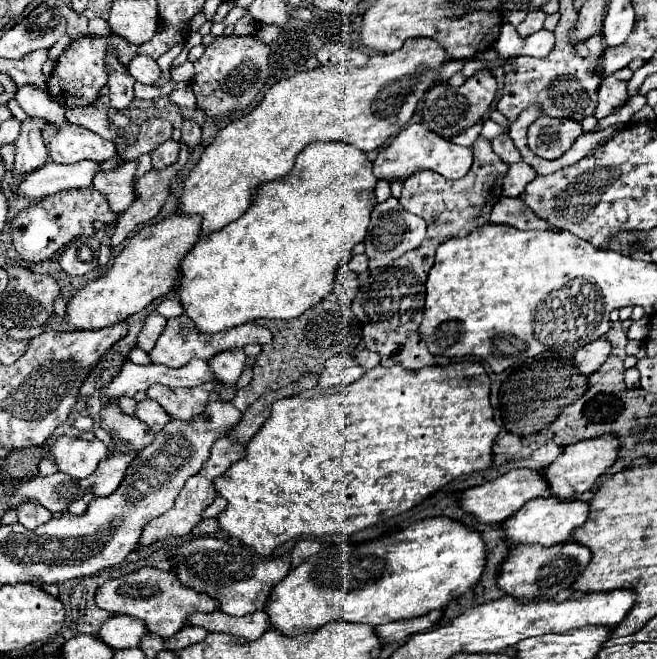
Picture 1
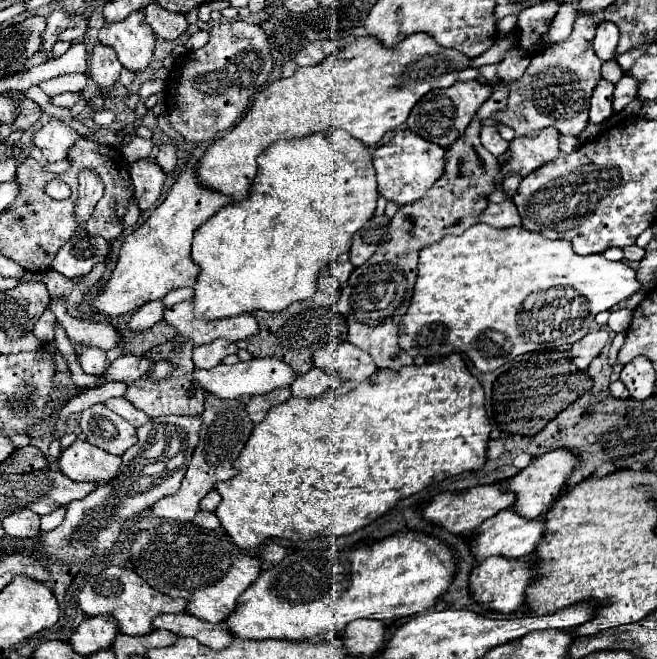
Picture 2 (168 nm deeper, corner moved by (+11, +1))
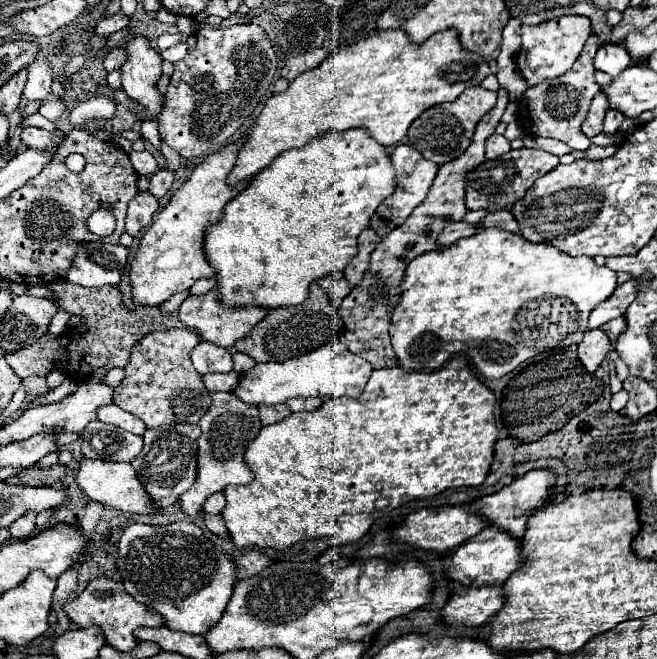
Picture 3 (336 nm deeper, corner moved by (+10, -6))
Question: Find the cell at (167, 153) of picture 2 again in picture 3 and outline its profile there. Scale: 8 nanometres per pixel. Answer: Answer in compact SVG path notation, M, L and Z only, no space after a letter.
M159 169L149 181L149 193L155 199L163 199L165 193L171 189L171 183L173 183L173 173L167 169Z

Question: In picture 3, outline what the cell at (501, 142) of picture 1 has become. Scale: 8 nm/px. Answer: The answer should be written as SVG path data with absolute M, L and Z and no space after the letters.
M493 133L493 135L487 139L487 151L485 151L485 157L487 157L487 159L497 159L497 157L505 155L509 149L511 149L509 141L507 141L503 135Z

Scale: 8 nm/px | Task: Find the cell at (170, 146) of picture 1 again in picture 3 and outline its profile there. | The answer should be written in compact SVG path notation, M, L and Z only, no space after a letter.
M137 193L137 197L129 203L129 209L127 209L125 231L137 237L141 229L151 225L157 207L159 207L159 201L151 193Z

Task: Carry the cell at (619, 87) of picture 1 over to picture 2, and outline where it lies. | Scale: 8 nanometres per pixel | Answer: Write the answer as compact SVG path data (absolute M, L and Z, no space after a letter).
M600 80L600 84L594 88L594 94L590 100L590 122L592 124L602 124L614 114L612 92L614 92L614 84L610 84L608 80Z

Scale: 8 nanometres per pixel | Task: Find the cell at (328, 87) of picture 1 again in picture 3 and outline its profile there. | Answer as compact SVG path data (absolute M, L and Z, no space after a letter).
M389 29L389 31L377 31L365 39L359 39L353 45L343 47L335 55L329 55L319 67L301 73L293 83L289 83L289 89L285 93L273 95L255 125L247 131L247 141L243 143L243 149L239 151L237 163L229 175L229 185L239 183L243 179L255 177L261 169L269 167L271 161L293 147L301 147L309 143L313 137L329 133L329 131L347 131L353 127L365 127L369 129L371 137L377 139L377 143L385 147L397 145L405 135L409 125L429 107L437 103L451 103L457 99L467 87L481 85L481 81L491 75L489 59L481 55L473 55L471 51L465 51L459 41L459 33L455 29L437 33L429 37L423 43L413 43L409 35L401 29Z

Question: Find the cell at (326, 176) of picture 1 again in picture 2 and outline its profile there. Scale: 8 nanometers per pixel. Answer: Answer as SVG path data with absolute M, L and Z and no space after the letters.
M328 130L328 132L320 132L320 134L310 134L304 138L292 138L292 140L280 140L276 144L272 144L272 148L268 148L260 158L258 158L258 166L260 172L256 176L256 182L252 186L252 196L240 204L230 204L220 208L208 222L204 222L196 232L194 232L194 240L192 240L192 260L194 264L200 268L198 280L194 284L194 298L192 298L192 306L194 306L194 316L200 320L222 320L222 318L230 318L230 316L238 316L238 314L246 314L246 312L256 312L256 310L266 310L266 312L282 312L284 308L288 308L294 302L306 300L316 292L316 280L318 280L318 272L336 262L340 254L350 250L352 244L352 234L356 230L360 230L366 220L370 220L374 216L374 208L376 208L376 176L374 176L374 168L372 168L372 154L368 150L368 146L364 146L362 142L354 140L348 132L342 130Z

